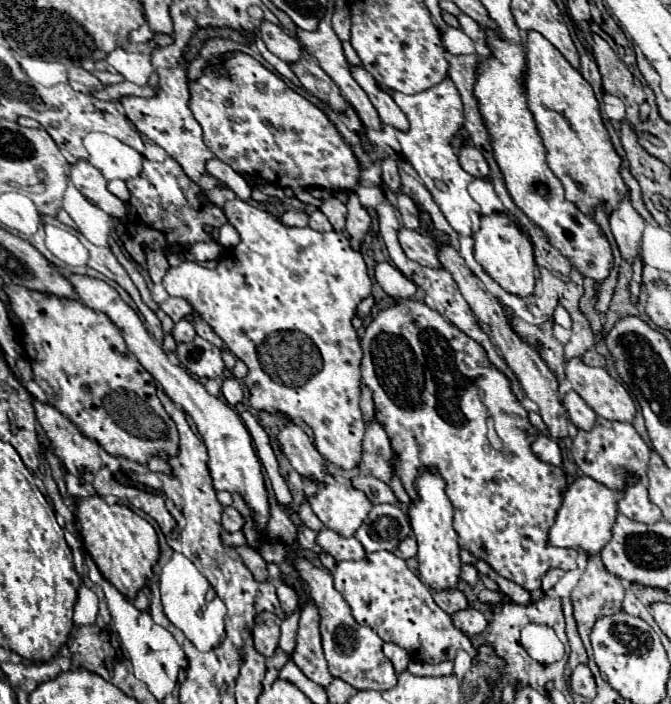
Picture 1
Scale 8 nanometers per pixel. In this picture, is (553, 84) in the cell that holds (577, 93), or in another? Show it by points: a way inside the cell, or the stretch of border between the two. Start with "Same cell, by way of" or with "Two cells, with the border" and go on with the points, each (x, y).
Same cell, by way of (564, 92)

